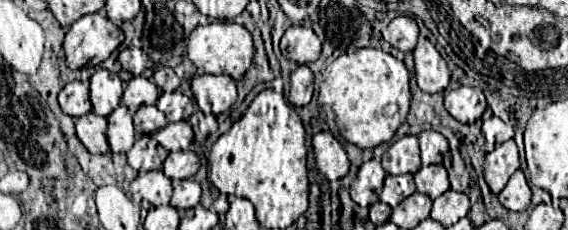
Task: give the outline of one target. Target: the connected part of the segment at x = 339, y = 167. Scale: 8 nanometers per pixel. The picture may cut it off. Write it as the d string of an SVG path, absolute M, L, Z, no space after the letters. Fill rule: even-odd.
M321 131L313 137L313 149L315 149L315 161L317 169L329 179L337 181L347 175L349 171L349 159L343 149L343 145L331 135L331 131Z

